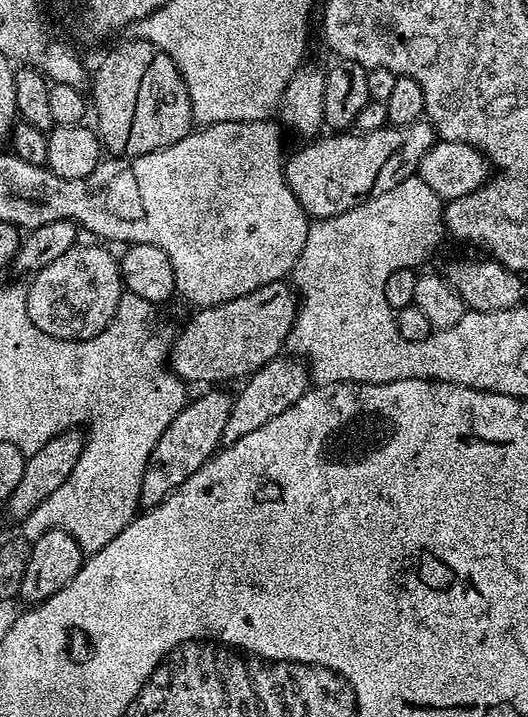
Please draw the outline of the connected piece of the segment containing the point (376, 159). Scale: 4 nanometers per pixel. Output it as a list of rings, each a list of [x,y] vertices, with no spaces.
[[[424,118],[412,124],[385,126],[373,132],[344,130],[339,134],[328,135],[332,136],[321,135],[319,138],[301,143],[304,145],[284,161],[284,181],[290,186],[290,190],[294,190],[294,198],[298,198],[298,202],[309,217],[317,220],[346,214],[346,210],[354,210],[354,206],[362,206],[362,202],[370,198],[378,198],[378,194],[386,194],[386,190],[394,190],[398,182],[417,175],[426,150],[430,150],[438,139],[435,128]]]

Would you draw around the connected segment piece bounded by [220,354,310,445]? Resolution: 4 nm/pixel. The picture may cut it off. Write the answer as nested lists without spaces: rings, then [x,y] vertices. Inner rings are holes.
[[[292,354],[275,356],[266,366],[252,373],[239,385],[240,393],[235,393],[230,418],[226,418],[226,430],[222,430],[221,445],[238,442],[238,438],[246,438],[258,426],[266,426],[270,418],[278,418],[282,410],[290,410],[302,394],[306,394],[310,387],[310,373],[308,365]]]

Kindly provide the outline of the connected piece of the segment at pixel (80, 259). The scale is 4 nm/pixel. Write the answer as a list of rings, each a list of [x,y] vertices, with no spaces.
[[[77,243],[75,248],[66,250],[66,254],[54,258],[50,266],[31,277],[32,284],[27,285],[26,310],[30,314],[30,322],[34,322],[34,326],[38,326],[42,334],[50,334],[59,340],[89,340],[108,328],[118,310],[122,295],[120,266],[115,255],[112,257],[106,249],[99,248],[104,246],[96,244]]]

